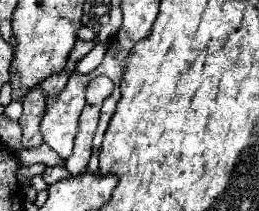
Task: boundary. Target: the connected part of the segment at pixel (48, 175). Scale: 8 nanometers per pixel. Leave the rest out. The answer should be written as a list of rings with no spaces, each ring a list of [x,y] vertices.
[[[57,165],[57,167],[47,167],[47,169],[43,171],[43,179],[45,179],[47,185],[51,185],[51,183],[55,183],[55,181],[59,181],[59,179],[65,179],[65,177],[69,177],[69,171],[67,171],[65,167],[61,167],[61,165]]]

